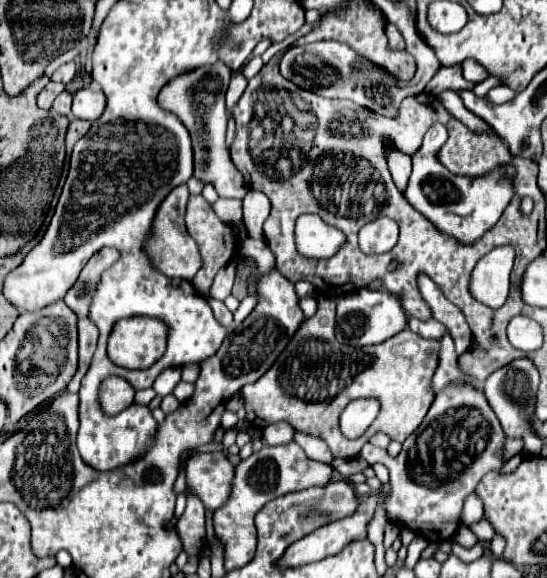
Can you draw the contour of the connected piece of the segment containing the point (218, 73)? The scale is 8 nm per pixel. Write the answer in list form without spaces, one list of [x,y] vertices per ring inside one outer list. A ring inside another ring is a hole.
[[[221,60],[213,66],[203,66],[191,74],[183,74],[177,80],[171,80],[167,88],[159,94],[159,104],[177,114],[179,120],[191,130],[193,150],[195,150],[195,178],[203,182],[213,182],[221,198],[243,198],[247,184],[243,174],[235,170],[229,150],[225,146],[225,128],[227,128],[227,110],[225,110],[225,92],[231,80],[231,70]]]

